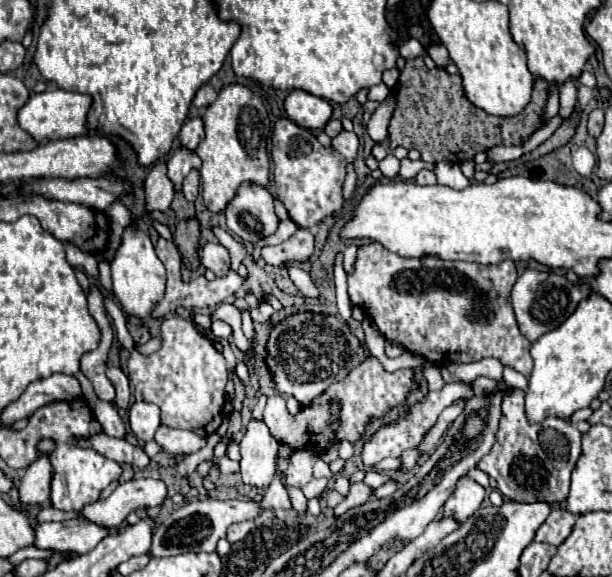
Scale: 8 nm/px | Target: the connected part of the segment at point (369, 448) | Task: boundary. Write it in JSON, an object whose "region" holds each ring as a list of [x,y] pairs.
{"region":[[[449,383],[441,391],[429,391],[423,401],[407,407],[405,415],[399,417],[395,423],[383,425],[375,435],[371,435],[369,439],[365,439],[363,449],[361,449],[363,465],[375,465],[375,463],[379,463],[385,457],[401,457],[401,471],[407,473],[409,469],[413,469],[417,465],[417,461],[419,461],[419,449],[417,447],[419,447],[421,439],[429,433],[429,429],[437,423],[439,413],[445,407],[449,407],[453,401],[457,401],[461,397],[467,397],[467,395],[469,395],[469,389],[461,387],[459,383]]]}

